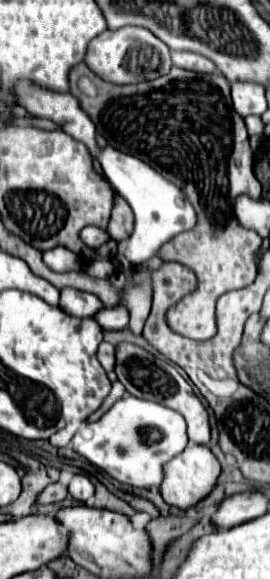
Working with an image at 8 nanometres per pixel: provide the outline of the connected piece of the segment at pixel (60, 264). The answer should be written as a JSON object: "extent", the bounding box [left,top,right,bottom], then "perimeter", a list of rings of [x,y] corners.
{"extent":[44,247,80,273],"perimeter":[[[54,247],[50,251],[44,253],[44,263],[58,273],[66,273],[66,271],[78,271],[80,269],[80,261],[78,255],[74,255],[72,251],[64,249],[64,247]]]}

